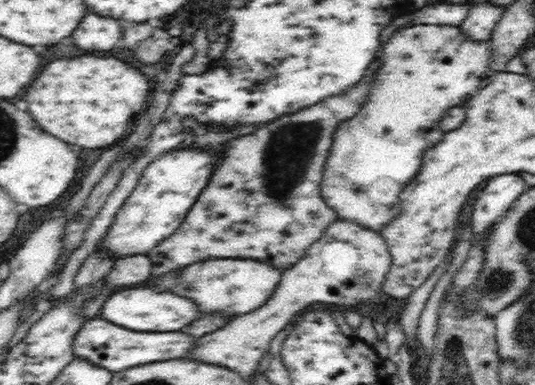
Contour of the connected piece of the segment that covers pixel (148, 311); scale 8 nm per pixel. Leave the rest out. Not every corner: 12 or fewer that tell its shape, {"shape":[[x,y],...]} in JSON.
{"shape":[[150,286],[109,294],[98,317],[132,331],[178,331],[197,305]]}

